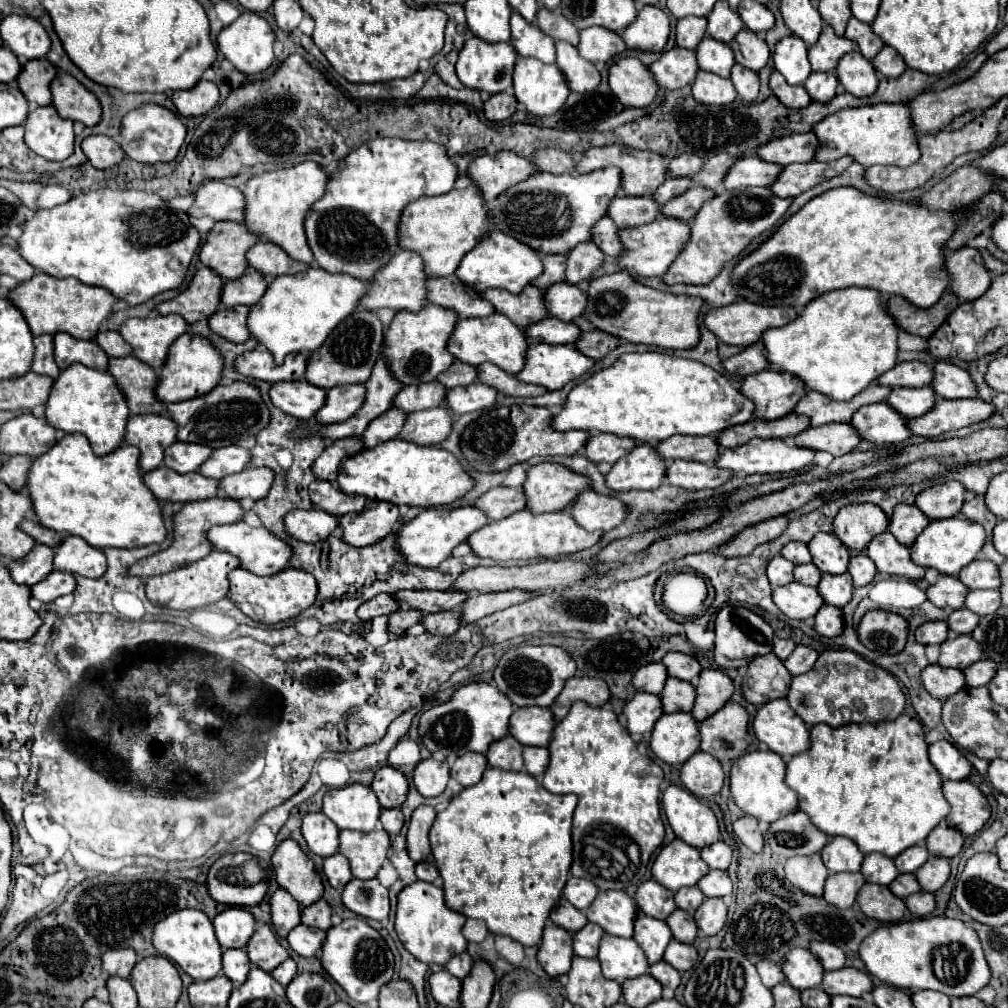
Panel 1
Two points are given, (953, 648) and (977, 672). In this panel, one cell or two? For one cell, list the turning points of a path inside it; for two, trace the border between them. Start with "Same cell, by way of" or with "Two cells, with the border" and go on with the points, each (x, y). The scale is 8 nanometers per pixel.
Two cells, with the border (963, 670), (966, 669), (966, 667), (972, 665), (972, 663), (976, 663), (976, 661), (979, 661), (981, 660), (981, 658), (983, 658)

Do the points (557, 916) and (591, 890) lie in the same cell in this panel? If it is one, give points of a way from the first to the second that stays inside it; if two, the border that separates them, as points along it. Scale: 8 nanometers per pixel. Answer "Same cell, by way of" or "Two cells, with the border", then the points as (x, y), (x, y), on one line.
Two cells, with the border (562, 895), (566, 896), (566, 899), (568, 899), (568, 901), (572, 903), (574, 907), (576, 907), (576, 909), (580, 909), (580, 911), (585, 912)

